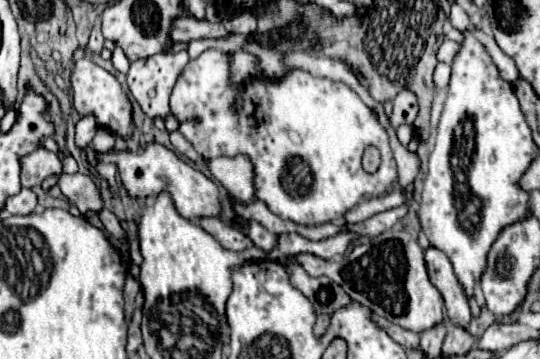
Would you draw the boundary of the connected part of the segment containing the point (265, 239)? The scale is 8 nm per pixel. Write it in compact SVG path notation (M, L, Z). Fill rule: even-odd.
M250 219L248 221L248 237L252 239L254 247L262 249L264 253L270 253L274 247L276 247L276 241L278 241L278 235L270 233L266 227L262 227L258 221Z

